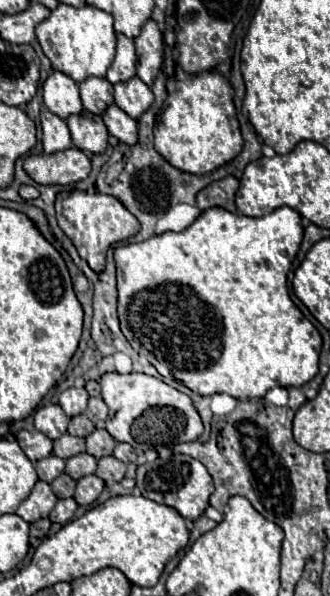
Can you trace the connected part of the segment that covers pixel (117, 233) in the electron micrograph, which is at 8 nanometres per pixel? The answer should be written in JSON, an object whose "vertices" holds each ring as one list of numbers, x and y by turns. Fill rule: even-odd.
{"vertices":[[73,189,69,193,63,191,57,195,55,211,57,211,59,227,75,245,79,257,85,259,95,273,105,271,105,253,113,243,125,241,139,231,139,221,121,205,119,199,115,199,111,195,101,195,101,193,89,195,89,193,77,191,77,189]]}

